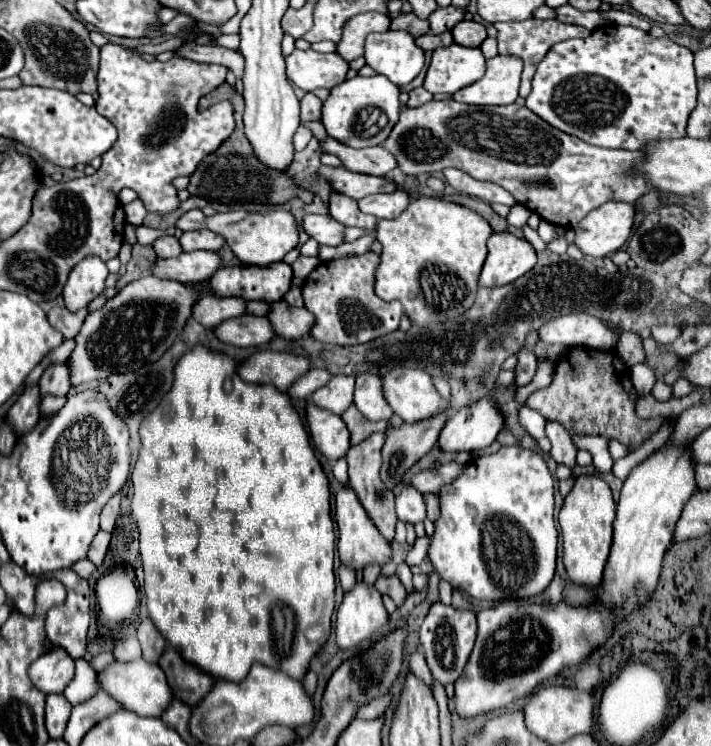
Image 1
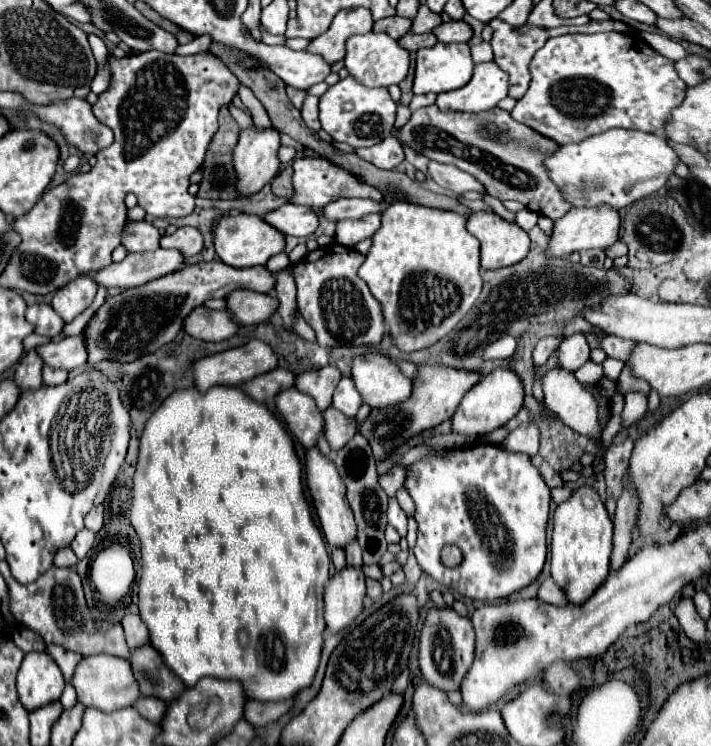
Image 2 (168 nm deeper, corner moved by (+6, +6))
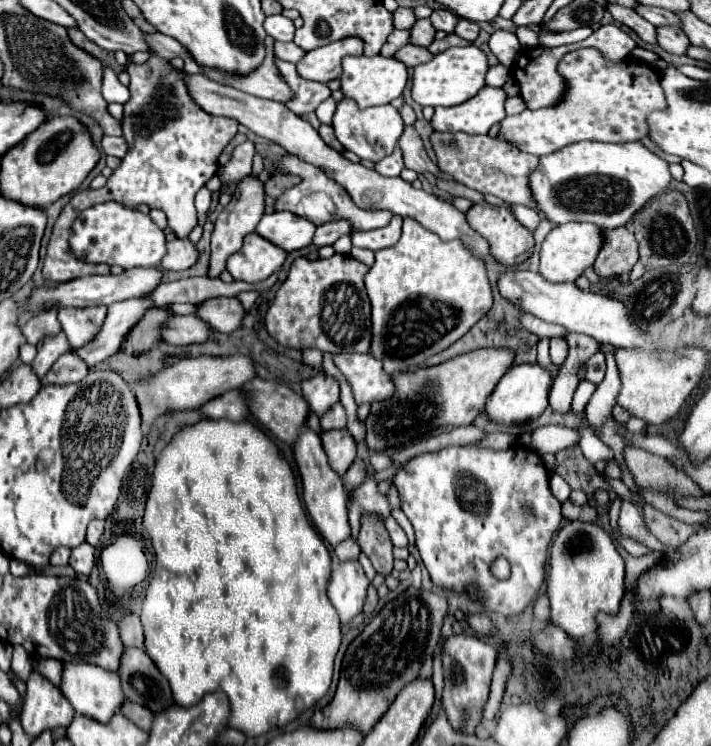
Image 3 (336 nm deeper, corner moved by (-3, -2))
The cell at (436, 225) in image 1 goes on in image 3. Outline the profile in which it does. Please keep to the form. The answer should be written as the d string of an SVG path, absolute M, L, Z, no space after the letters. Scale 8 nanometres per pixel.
M404 219L402 237L394 247L380 249L376 253L376 263L366 273L364 283L372 301L374 323L374 343L370 355L380 359L390 375L396 371L406 371L412 365L420 365L428 357L444 351L466 331L470 331L470 327L476 325L492 307L492 287L488 281L486 263L470 253L470 247L464 247L462 241L442 241L414 219Z

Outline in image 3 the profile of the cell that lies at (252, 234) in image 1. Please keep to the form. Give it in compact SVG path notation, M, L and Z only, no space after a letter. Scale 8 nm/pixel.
M250 233L244 237L244 245L238 253L228 257L228 271L236 281L260 283L268 279L272 273L280 271L286 261L286 251L278 249L278 245L260 237L258 233Z

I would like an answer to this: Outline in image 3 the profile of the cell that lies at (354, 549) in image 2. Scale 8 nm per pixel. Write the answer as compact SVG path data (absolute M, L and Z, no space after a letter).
M370 477L360 489L358 495L348 505L350 509L350 525L352 525L352 537L357 540L360 531L360 517L362 511L378 511L380 515L390 515L390 503L384 493L378 493L378 483Z

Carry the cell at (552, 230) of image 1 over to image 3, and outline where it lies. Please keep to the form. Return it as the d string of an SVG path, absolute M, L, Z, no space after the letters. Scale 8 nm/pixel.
M512 205L512 211L516 215L516 219L528 229L528 231L536 231L536 227L540 225L540 215L530 209L530 207L522 207L522 205Z

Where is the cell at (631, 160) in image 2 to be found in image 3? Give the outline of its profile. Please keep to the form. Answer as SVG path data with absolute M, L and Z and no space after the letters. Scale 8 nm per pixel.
M582 141L554 155L540 157L540 165L530 175L530 189L536 195L536 203L540 215L548 217L552 223L562 225L570 221L588 221L596 223L604 229L616 229L626 225L632 215L644 207L646 201L660 195L668 189L672 175L668 171L668 163L660 159L656 153L648 151L640 141L636 143L598 143L598 141Z

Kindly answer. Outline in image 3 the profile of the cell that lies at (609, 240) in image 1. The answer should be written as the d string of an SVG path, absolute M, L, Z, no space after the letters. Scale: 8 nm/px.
M564 223L554 227L548 237L542 243L542 255L540 255L540 275L552 283L568 283L576 281L586 267L590 267L602 251L606 243L604 229L594 223Z

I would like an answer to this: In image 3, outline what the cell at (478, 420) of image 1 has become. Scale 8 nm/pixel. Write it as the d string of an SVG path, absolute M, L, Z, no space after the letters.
M538 363L530 365L512 365L504 377L500 379L500 383L494 387L494 391L490 393L490 397L486 399L484 405L484 413L488 417L488 421L502 425L502 427L510 427L510 425L524 425L530 423L534 419L538 419L542 415L542 411L548 407L548 391L550 391L552 379L550 373L540 367Z

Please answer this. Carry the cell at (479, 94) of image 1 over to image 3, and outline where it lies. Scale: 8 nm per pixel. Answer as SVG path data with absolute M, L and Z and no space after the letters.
M484 85L472 99L454 107L438 107L432 117L436 131L488 133L494 123L506 117L504 103L508 95L502 87Z

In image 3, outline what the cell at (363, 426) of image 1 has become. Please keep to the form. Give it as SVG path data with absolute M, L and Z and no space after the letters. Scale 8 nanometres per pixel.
M332 429L322 433L324 451L328 451L328 461L338 475L344 475L350 463L356 459L356 441L348 429Z

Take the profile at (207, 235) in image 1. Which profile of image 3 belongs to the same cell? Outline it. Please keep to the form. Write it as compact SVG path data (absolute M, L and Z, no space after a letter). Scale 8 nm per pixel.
M174 239L170 243L166 243L168 253L162 259L162 269L168 271L184 271L190 269L192 265L196 265L198 261L198 249L190 239Z

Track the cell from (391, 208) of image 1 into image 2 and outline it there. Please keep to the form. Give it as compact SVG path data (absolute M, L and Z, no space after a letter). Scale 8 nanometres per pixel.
M337 199L325 205L323 215L327 221L343 221L343 219L361 219L375 211L385 211L387 203L375 203L371 199Z

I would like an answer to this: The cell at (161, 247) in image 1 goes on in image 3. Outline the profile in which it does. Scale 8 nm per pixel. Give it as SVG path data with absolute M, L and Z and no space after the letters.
M108 201L82 211L80 217L74 221L72 249L80 259L86 259L90 263L108 263L130 269L160 265L162 257L166 255L166 239L164 231L158 229L148 215Z

